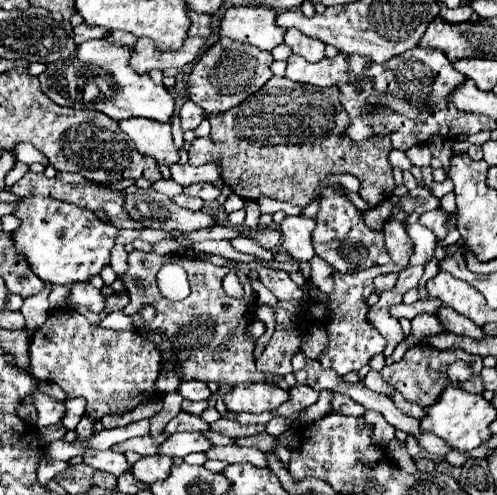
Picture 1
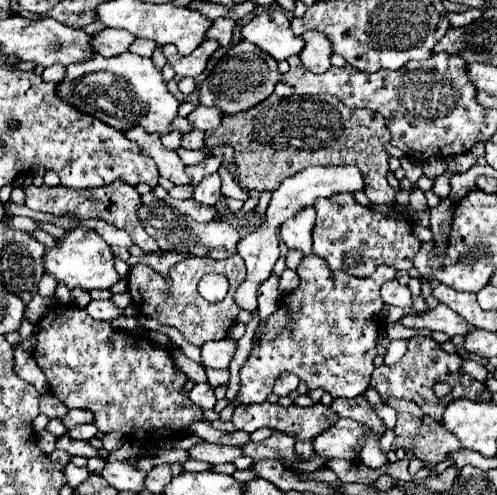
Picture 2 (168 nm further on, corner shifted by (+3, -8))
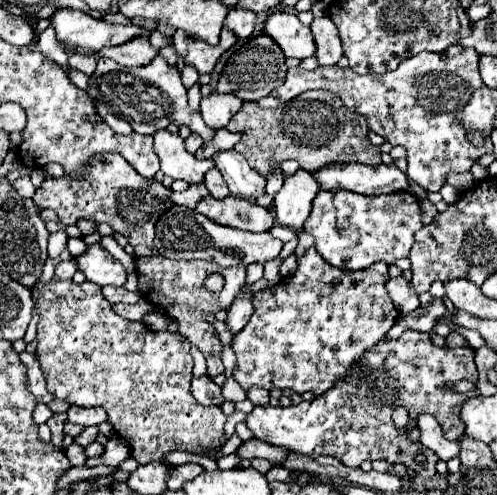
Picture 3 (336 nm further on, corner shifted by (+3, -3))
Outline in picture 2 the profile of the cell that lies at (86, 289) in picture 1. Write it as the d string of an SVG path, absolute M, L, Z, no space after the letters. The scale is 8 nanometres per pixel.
M92 300L86 306L86 310L96 320L114 320L114 318L118 318L118 316L124 314L124 310L118 308L112 300Z

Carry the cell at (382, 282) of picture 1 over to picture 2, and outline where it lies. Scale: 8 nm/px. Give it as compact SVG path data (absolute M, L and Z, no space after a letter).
M390 280L382 286L382 300L386 304L392 306L400 306L400 308L410 308L412 306L412 294L406 286L402 286L398 280Z

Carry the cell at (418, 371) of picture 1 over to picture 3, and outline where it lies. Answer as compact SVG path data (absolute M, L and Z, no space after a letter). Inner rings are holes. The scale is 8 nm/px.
M404 331L398 339L392 339L392 341L382 339L376 345L376 351L370 351L368 355L364 355L364 359L360 359L360 363L356 363L356 365L368 365L368 369L358 369L354 375L348 377L348 381L338 383L336 387L332 387L332 391L326 391L324 395L316 397L314 401L302 401L302 403L292 405L292 407L272 407L272 405L254 407L254 411L246 415L248 429L254 433L256 439L262 439L270 445L286 447L294 453L302 453L302 455L310 455L310 457L330 455L330 457L340 459L348 467L358 467L366 459L370 459L370 461L386 459L390 463L404 463L420 477L432 477L436 473L434 465L438 461L438 455L430 449L424 449L420 443L412 443L408 439L408 433L411 429L404 433L400 432L400 428L395 425L392 419L393 409L398 405L404 405L408 409L410 417L418 417L420 413L430 413L442 425L446 439L462 437L464 425L458 419L458 409L460 409L460 403L464 403L464 399L468 399L468 395L442 391L442 385L446 381L460 381L460 379L468 379L472 383L478 383L478 371L474 365L474 349L470 349L470 347L462 347L462 349L436 347L430 341L428 333ZM416 455L424 455L428 461L418 463L414 459Z

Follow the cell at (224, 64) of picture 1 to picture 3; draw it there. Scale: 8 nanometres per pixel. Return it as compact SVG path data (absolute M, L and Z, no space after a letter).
M266 35L252 37L244 45L240 45L240 49L232 55L232 63L224 67L214 93L232 93L242 101L260 101L284 81L284 75L288 71L284 59L284 53L276 47L272 39L268 39Z

